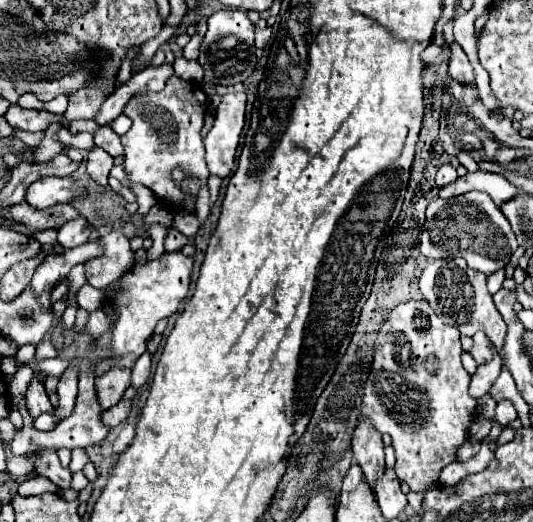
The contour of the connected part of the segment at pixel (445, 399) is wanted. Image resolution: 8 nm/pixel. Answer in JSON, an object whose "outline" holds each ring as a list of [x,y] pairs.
{"outline":[[[419,300],[395,306],[377,334],[359,420],[369,420],[377,432],[391,434],[391,446],[397,456],[395,474],[401,482],[407,482],[413,492],[425,490],[433,480],[439,480],[439,472],[455,460],[457,446],[467,440],[467,428],[475,418],[475,400],[467,392],[471,376],[461,364],[461,354],[459,332],[443,324],[431,306]]]}

